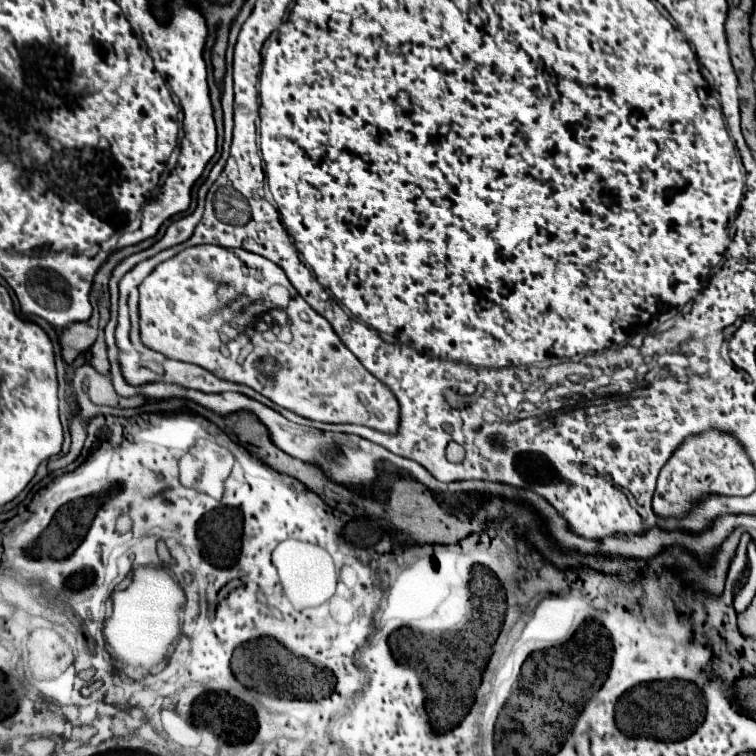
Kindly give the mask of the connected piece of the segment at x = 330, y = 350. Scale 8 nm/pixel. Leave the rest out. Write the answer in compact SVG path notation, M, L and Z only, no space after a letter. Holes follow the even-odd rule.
M198 244L198 246L186 248L186 250L178 252L176 256L168 258L166 262L158 264L158 268L154 268L154 272L150 272L150 276L146 276L146 280L142 280L138 290L140 290L140 304L138 304L140 340L150 350L156 350L170 360L180 360L180 362L190 362L190 364L202 366L208 372L214 372L214 376L218 376L222 380L250 386L258 394L272 400L274 404L278 404L298 416L316 420L316 422L332 422L332 424L348 422L348 424L362 424L362 426L368 426L368 428L384 432L384 434L398 432L400 404L392 396L392 390L386 384L382 384L380 380L376 380L356 360L356 356L336 336L330 322L304 302L304 298L288 282L284 270L278 268L268 258L262 258L252 252L244 252L242 248L228 250L222 246ZM271 284L286 286L292 296L292 300L286 308L286 313L290 318L290 332L292 332L290 342L272 340L272 344L268 344L268 340L260 340L258 336L254 338L254 332L246 332L246 330L252 330L252 326L240 324L242 320L238 316L232 316L232 318L220 316L220 310L230 300L234 300L242 294L248 296L250 304L256 300L260 300L260 302L266 300L265 289L268 289ZM300 312L306 312L310 316L310 322L304 322L300 318Z

